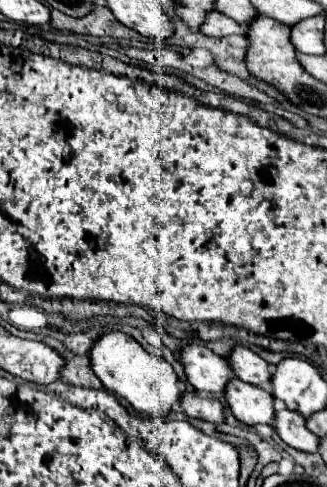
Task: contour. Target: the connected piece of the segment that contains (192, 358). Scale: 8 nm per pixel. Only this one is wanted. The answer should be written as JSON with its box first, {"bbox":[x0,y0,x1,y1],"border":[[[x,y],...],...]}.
{"bbox":[180,344,234,394],"border":[[[202,344],[184,346],[180,358],[188,382],[200,392],[222,394],[226,390],[226,384],[234,378],[234,370],[230,370],[228,360],[214,354]]]}

